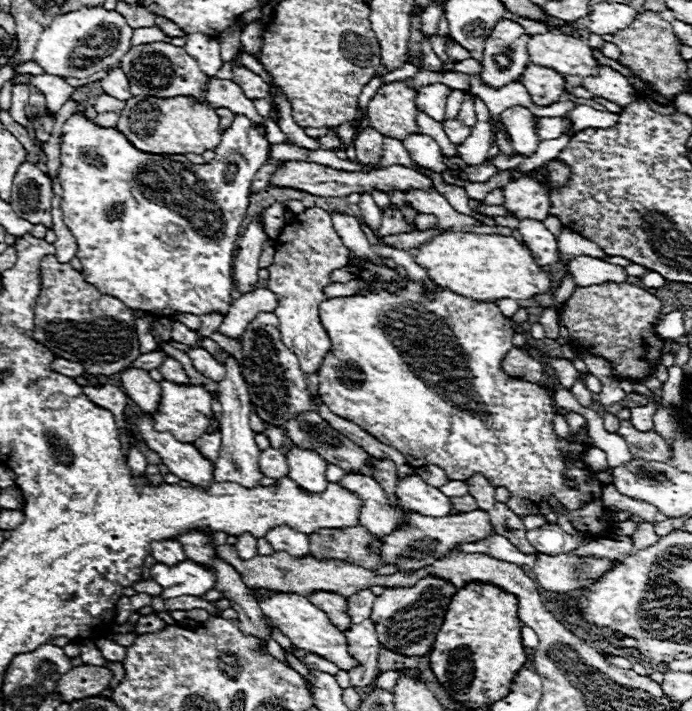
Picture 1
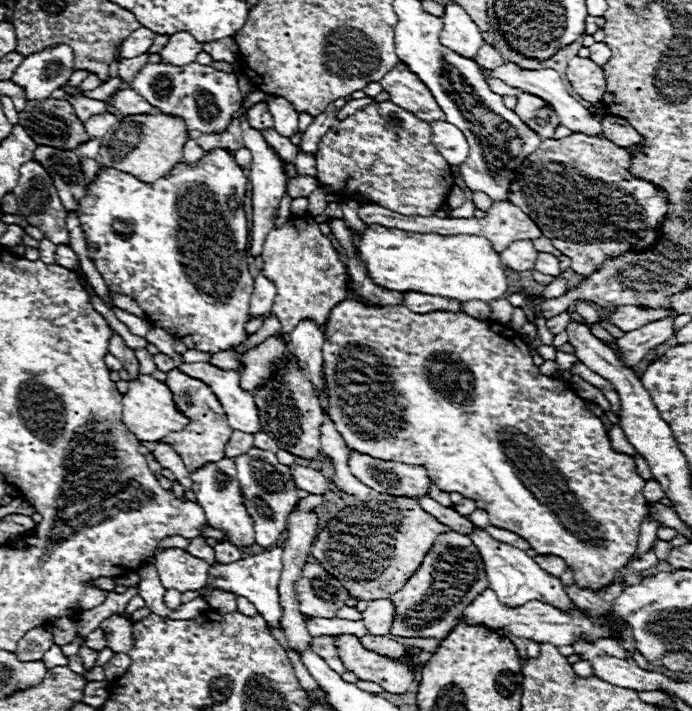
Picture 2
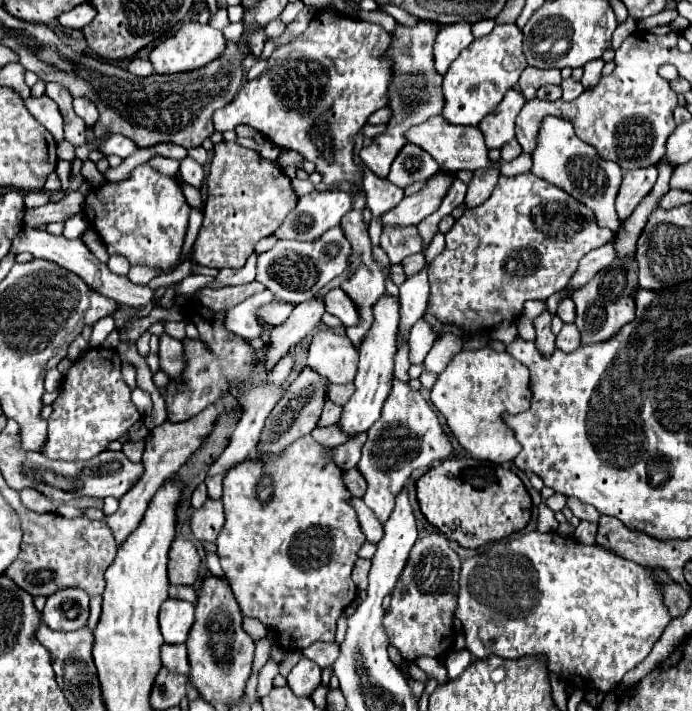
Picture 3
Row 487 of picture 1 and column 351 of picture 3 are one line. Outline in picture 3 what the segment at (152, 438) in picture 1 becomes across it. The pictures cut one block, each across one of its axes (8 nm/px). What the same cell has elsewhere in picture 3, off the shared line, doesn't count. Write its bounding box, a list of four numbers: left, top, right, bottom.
[278,190,352,240]

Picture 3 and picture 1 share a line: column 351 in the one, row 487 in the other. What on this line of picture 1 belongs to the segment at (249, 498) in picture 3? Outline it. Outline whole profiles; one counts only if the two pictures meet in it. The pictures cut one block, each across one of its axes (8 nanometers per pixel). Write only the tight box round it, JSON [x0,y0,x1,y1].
[318,282,612,540]

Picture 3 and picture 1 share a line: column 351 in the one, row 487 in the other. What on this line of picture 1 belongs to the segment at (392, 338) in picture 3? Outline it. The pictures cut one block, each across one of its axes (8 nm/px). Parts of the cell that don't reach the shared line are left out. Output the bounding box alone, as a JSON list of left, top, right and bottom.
[396,474,452,518]

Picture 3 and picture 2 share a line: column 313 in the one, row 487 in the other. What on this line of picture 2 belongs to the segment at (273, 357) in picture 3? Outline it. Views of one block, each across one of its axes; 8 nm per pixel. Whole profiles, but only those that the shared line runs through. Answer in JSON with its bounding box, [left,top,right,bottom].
[290,464,332,494]

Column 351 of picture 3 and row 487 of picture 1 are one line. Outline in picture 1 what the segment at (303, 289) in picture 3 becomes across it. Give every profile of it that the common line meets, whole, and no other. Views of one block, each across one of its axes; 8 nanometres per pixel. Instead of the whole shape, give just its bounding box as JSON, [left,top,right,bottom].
[214,352,264,488]

